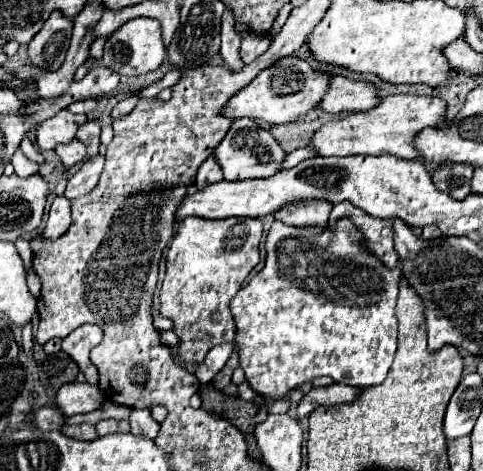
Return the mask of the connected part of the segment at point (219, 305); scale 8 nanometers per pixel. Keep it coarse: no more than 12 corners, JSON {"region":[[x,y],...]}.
{"region":[[251,217],[177,223],[161,285],[179,359],[233,343],[259,263]]}

